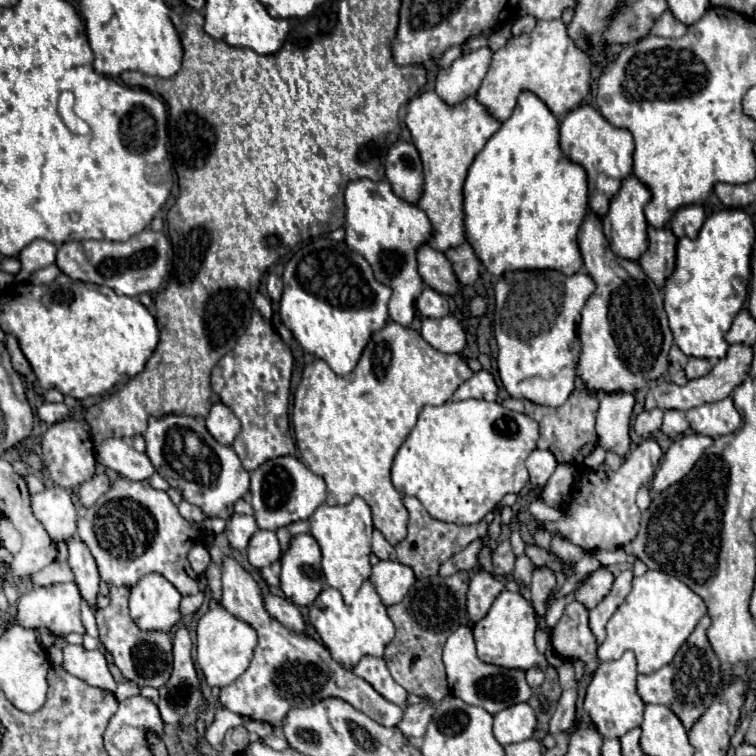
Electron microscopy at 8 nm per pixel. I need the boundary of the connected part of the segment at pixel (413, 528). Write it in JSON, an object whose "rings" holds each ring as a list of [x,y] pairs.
{"rings":[[[404,498],[404,506],[410,512],[410,520],[408,520],[408,534],[402,542],[396,544],[396,556],[402,564],[410,566],[416,574],[418,580],[430,578],[438,574],[438,568],[442,562],[446,562],[448,558],[452,558],[456,552],[464,550],[470,542],[484,538],[488,532],[488,522],[482,520],[478,524],[472,526],[458,526],[458,524],[448,524],[448,522],[440,522],[436,518],[432,518],[424,506],[416,500],[416,498]]]}

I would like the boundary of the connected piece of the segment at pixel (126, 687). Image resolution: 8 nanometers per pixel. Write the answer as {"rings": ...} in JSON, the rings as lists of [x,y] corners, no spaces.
{"rings":[[[124,680],[124,682],[120,682],[118,684],[118,688],[116,688],[116,698],[118,700],[126,700],[126,698],[130,698],[130,696],[136,696],[136,694],[140,694],[140,688],[134,684],[134,682],[128,682],[128,680]]]}

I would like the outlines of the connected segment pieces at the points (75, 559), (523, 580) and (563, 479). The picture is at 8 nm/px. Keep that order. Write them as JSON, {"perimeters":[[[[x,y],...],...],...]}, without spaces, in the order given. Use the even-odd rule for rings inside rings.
{"perimeters":[[[[70,536],[66,540],[66,546],[68,546],[68,562],[76,576],[80,594],[90,604],[90,608],[94,608],[98,596],[98,582],[100,582],[96,560],[88,552],[88,546],[78,536]]],[[[520,554],[520,556],[516,558],[514,578],[516,578],[518,584],[520,584],[520,594],[522,594],[524,598],[528,598],[528,600],[530,600],[530,578],[532,578],[532,570],[534,570],[532,560],[530,560],[526,554]]],[[[558,464],[556,472],[550,476],[546,486],[542,488],[542,500],[548,506],[562,508],[562,504],[570,498],[570,488],[576,478],[576,468],[570,464]]]]}

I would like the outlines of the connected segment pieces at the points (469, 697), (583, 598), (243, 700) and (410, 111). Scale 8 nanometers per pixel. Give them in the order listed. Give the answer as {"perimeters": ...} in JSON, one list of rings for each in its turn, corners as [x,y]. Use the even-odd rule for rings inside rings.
{"perimeters":[[[[460,626],[446,642],[444,646],[444,664],[446,664],[446,676],[448,686],[454,696],[462,698],[466,704],[480,706],[488,710],[490,714],[496,714],[508,706],[528,702],[528,684],[526,684],[526,672],[512,670],[512,668],[500,668],[494,664],[486,664],[478,658],[472,628]]],[[[600,566],[596,572],[590,574],[590,578],[578,588],[576,600],[582,602],[588,610],[592,610],[612,588],[614,576],[606,566]]],[[[234,556],[222,558],[222,598],[220,604],[238,616],[240,620],[248,622],[258,632],[258,646],[254,650],[254,658],[244,674],[240,674],[228,688],[220,690],[220,704],[240,716],[268,722],[276,734],[280,734],[282,720],[290,708],[304,708],[312,706],[322,698],[342,698],[352,704],[356,710],[370,716],[374,722],[394,728],[402,720],[404,708],[388,702],[380,696],[366,680],[356,676],[354,672],[346,670],[338,664],[328,648],[322,642],[298,634],[276,618],[268,614],[264,608],[264,596],[256,580],[238,564]]],[[[424,90],[408,102],[404,122],[424,164],[426,184],[418,206],[426,212],[436,230],[430,240],[430,246],[440,252],[446,252],[448,248],[460,246],[466,240],[462,208],[462,186],[466,180],[466,172],[474,156],[500,128],[500,122],[488,112],[486,106],[476,100],[476,96],[468,96],[458,104],[446,104],[434,90]]]]}

